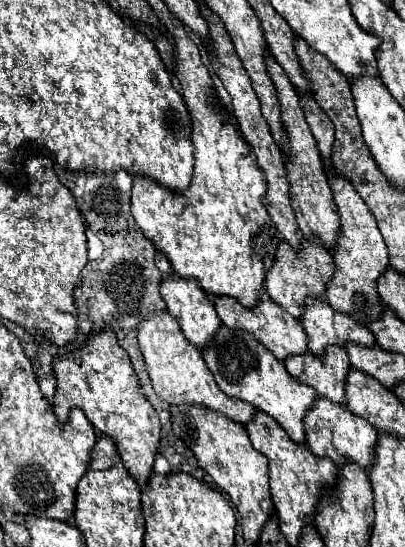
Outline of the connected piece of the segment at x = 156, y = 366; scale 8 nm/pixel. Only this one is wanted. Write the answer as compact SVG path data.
M155 313L151 319L141 321L137 337L139 337L141 351L143 351L143 359L147 363L153 389L165 403L207 407L241 425L247 425L257 415L257 409L253 405L233 399L217 387L211 371L207 369L203 361L201 351L183 337L179 323L169 313Z

